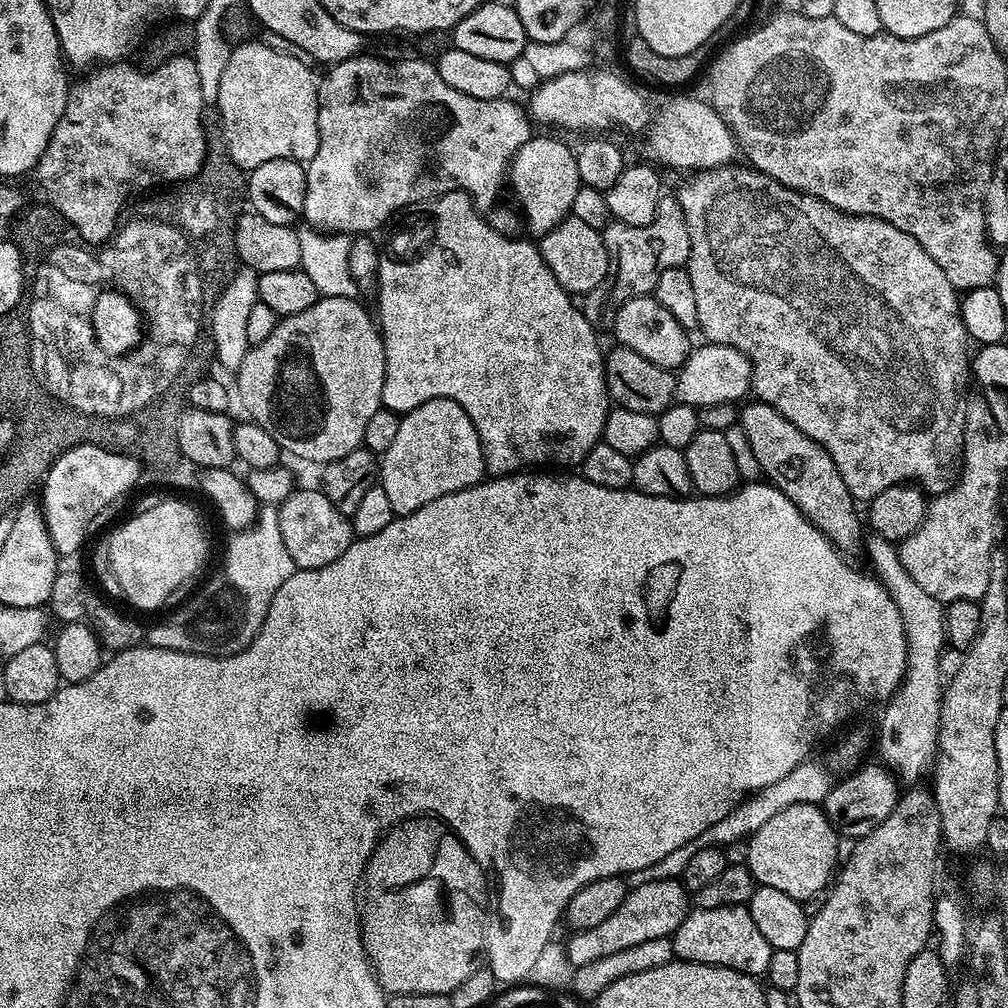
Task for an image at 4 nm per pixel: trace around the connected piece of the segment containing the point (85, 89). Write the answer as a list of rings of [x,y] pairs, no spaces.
[[[177,54],[164,61],[163,64],[157,64],[151,70],[145,70],[143,67],[135,68],[132,62],[109,62],[93,67],[87,73],[88,76],[81,84],[73,83],[71,85],[66,110],[62,110],[62,118],[58,118],[58,126],[54,126],[54,134],[50,134],[50,142],[40,159],[40,175],[44,176],[45,188],[48,188],[49,196],[52,196],[51,207],[57,209],[59,215],[65,215],[70,222],[74,222],[82,233],[81,240],[88,245],[104,246],[113,239],[108,232],[111,228],[112,218],[115,216],[116,208],[120,206],[120,201],[124,200],[128,193],[136,192],[145,185],[154,184],[159,180],[173,180],[177,177],[188,176],[188,173],[196,171],[197,164],[200,164],[200,157],[203,155],[203,140],[200,138],[199,112],[200,101],[206,94],[202,90],[202,82],[198,82],[198,66],[195,59],[188,54]]]

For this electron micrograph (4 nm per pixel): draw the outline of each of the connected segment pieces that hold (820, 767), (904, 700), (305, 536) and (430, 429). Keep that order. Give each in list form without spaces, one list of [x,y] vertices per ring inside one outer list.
[[[809,758],[804,763],[799,764],[790,770],[790,774],[786,774],[786,778],[780,778],[778,782],[774,782],[771,786],[762,786],[762,790],[752,793],[747,800],[743,800],[738,806],[734,806],[734,810],[730,810],[730,814],[726,814],[726,818],[722,818],[722,822],[714,822],[714,826],[710,826],[710,830],[706,830],[695,842],[686,846],[678,846],[678,850],[673,850],[671,854],[666,854],[666,858],[662,858],[662,862],[654,862],[654,866],[650,866],[646,870],[634,870],[628,873],[626,879],[629,888],[637,888],[651,880],[675,880],[680,878],[683,871],[686,870],[686,864],[690,858],[697,854],[700,848],[716,847],[727,849],[727,844],[736,844],[747,841],[758,830],[762,830],[762,826],[766,826],[766,822],[770,822],[770,818],[774,818],[777,814],[782,814],[782,810],[786,810],[786,806],[798,806],[799,804],[809,803],[812,788],[820,788],[819,790],[827,790],[834,783],[834,775],[824,764],[819,764],[816,758]]]
[[[872,534],[863,541],[863,551],[868,551],[868,560],[871,571],[876,579],[880,580],[886,590],[894,598],[894,606],[898,606],[898,614],[902,614],[902,626],[906,630],[906,650],[908,651],[908,665],[904,671],[904,680],[900,683],[892,699],[887,701],[883,709],[884,717],[880,720],[880,733],[876,736],[876,752],[880,755],[880,760],[888,768],[893,768],[902,779],[905,785],[912,786],[924,775],[929,775],[930,769],[935,765],[938,757],[938,747],[936,739],[940,733],[940,701],[942,699],[942,680],[940,684],[940,655],[946,649],[944,639],[944,609],[945,605],[941,604],[938,598],[930,598],[914,578],[910,578],[906,568],[900,561],[900,549],[895,543],[878,534]]]
[[[297,487],[280,501],[278,511],[282,542],[286,542],[286,550],[290,550],[290,558],[297,569],[330,566],[334,558],[342,558],[342,554],[352,545],[354,533],[351,519],[343,516],[319,487]]]
[[[446,398],[403,413],[394,443],[382,453],[379,462],[378,484],[386,490],[397,516],[408,516],[426,502],[474,486],[486,476],[484,451],[474,422],[458,402]]]

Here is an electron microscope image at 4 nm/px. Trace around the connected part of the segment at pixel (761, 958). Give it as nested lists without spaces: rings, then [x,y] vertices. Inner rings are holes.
[[[722,906],[714,910],[693,907],[670,939],[677,960],[722,966],[757,978],[767,973],[774,951],[744,906]]]

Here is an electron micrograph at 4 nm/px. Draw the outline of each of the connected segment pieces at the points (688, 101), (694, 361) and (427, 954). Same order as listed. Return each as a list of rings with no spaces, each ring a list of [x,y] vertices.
[[[680,96],[668,101],[657,111],[650,126],[650,148],[653,154],[670,168],[689,172],[721,168],[733,163],[738,156],[736,135],[726,126],[709,101],[690,96]]]
[[[711,342],[701,345],[689,351],[684,365],[676,372],[676,403],[700,409],[718,402],[736,404],[743,401],[743,396],[749,395],[752,387],[752,361],[742,354],[742,350],[734,350],[734,346]]]
[[[439,818],[403,820],[380,839],[364,871],[360,933],[376,980],[385,993],[442,994],[462,986],[482,967],[490,916],[490,884],[480,863],[464,848],[451,828]]]

